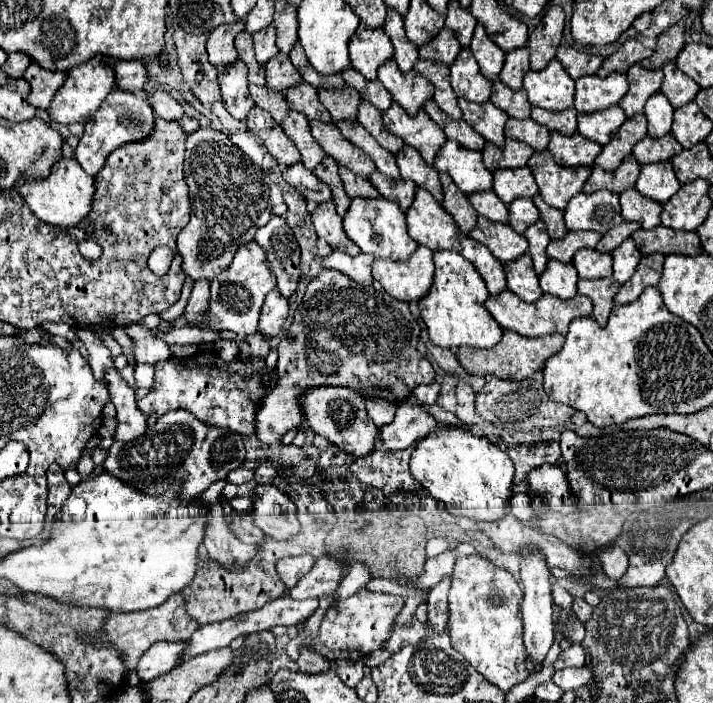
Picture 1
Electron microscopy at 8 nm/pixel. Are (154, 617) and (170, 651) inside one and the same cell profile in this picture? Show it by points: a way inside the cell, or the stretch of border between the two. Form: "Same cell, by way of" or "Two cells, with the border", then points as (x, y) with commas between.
Two cells, with the border (134, 669), (138, 659), (154, 643), (162, 641), (188, 641)

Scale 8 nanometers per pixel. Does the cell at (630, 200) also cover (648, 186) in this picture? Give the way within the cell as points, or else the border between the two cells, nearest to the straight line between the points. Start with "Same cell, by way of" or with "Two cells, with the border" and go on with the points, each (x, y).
Two cells, with the border (635, 187), (641, 194), (643, 194), (643, 196), (651, 198), (651, 200), (654, 200), (655, 202), (660, 202), (663, 205)

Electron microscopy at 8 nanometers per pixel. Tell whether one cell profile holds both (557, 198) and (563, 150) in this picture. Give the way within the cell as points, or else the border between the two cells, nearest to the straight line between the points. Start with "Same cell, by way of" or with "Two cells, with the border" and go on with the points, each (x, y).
Two cells, with the border (547, 149), (553, 155), (555, 162), (557, 162), (559, 166), (591, 167)

